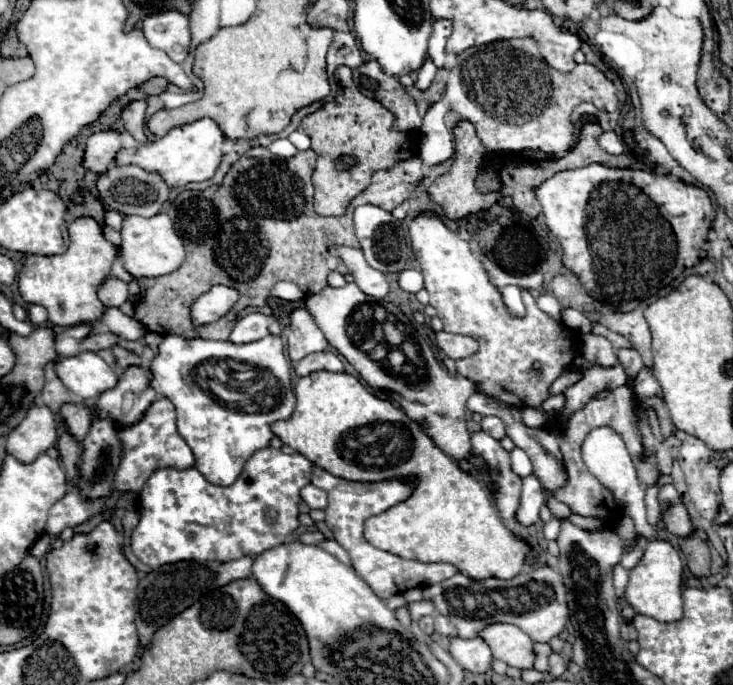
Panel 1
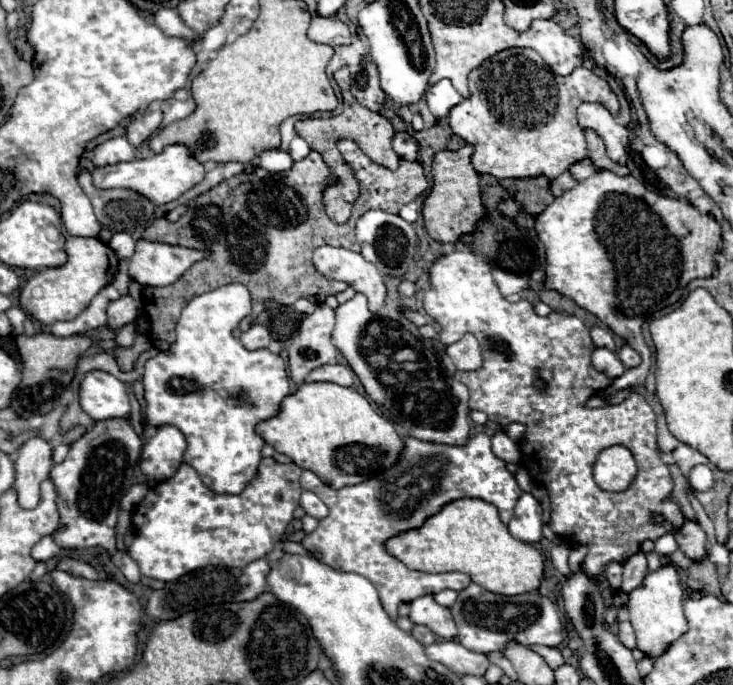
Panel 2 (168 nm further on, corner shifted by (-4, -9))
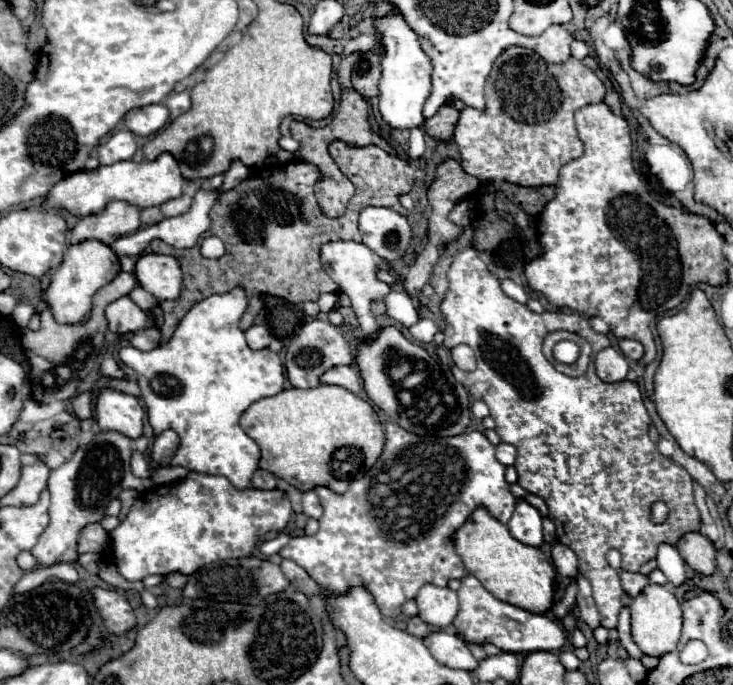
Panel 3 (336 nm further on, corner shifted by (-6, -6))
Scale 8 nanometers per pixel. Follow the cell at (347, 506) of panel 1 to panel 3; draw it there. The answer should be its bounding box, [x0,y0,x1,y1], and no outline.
[279,424,515,620]

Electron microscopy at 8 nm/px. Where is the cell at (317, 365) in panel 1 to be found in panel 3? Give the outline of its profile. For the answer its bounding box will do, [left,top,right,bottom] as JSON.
[321,366,361,394]

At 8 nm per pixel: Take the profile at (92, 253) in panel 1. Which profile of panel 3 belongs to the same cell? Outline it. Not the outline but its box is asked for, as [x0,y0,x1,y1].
[39,240,121,324]

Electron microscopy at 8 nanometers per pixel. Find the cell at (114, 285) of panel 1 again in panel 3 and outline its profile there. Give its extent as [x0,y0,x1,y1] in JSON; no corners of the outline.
[105,296,151,334]

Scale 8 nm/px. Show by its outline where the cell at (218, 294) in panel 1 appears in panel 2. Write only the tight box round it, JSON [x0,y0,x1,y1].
[143,283,291,495]

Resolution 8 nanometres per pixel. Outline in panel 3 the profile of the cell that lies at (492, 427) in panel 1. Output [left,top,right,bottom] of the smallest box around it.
[497,442,517,466]

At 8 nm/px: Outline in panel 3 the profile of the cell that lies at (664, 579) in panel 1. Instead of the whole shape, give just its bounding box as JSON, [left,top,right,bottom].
[629,584,681,656]

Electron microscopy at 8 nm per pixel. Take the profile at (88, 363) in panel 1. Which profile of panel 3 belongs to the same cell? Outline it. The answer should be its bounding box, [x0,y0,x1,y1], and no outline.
[95,390,143,440]

